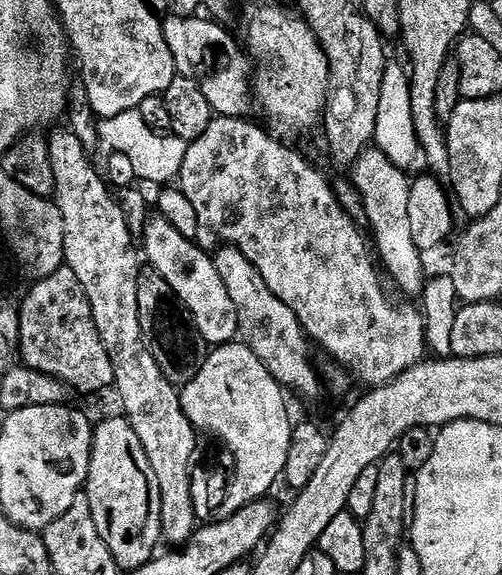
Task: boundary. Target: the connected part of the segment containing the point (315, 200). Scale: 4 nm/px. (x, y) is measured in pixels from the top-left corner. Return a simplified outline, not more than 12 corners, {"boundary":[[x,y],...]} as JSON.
{"boundary":[[220,116],[177,177],[366,386],[424,363],[360,225],[301,153]]}

